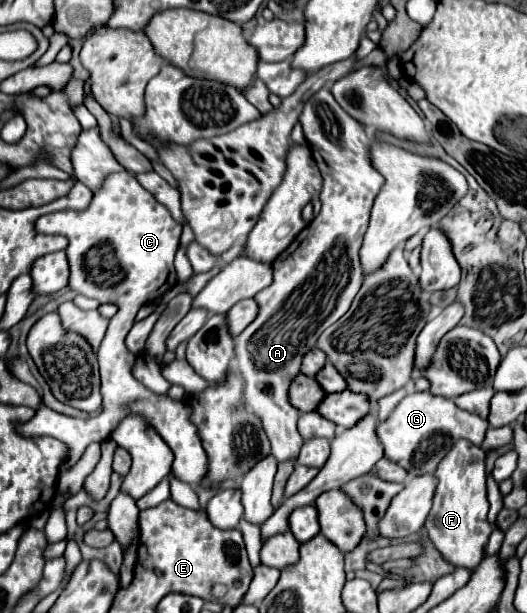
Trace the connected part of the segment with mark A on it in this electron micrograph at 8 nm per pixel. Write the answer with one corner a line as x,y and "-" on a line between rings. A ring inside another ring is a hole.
321,89
317,95
313,95
313,101
307,103
305,113
301,115
301,125
305,131
305,139
311,147
313,159
317,161
319,171
323,175
323,187
321,187
321,195
319,195
321,211
295,237
291,247
287,247
287,251
283,251
273,261
273,283
269,287
265,287
263,291
259,291
259,295
253,297
257,307
259,307
259,315
235,339
237,369
245,381
245,403
249,403
249,407
261,417
263,429
271,441
271,455
277,461
297,457
299,449
303,445
303,439
297,431
299,411
289,403
287,389
291,385
291,379
299,373
299,365
301,365
303,355
311,347
315,347
319,335
329,325
339,321
349,311
351,301
363,283
359,249
361,249
363,235
367,231
369,211
371,211
373,199
377,197
379,189
385,183
383,175
379,171
375,171
375,167
371,163
371,153
369,153
371,151
371,139
365,135
363,125
359,121
355,121
349,113
345,113
329,91

